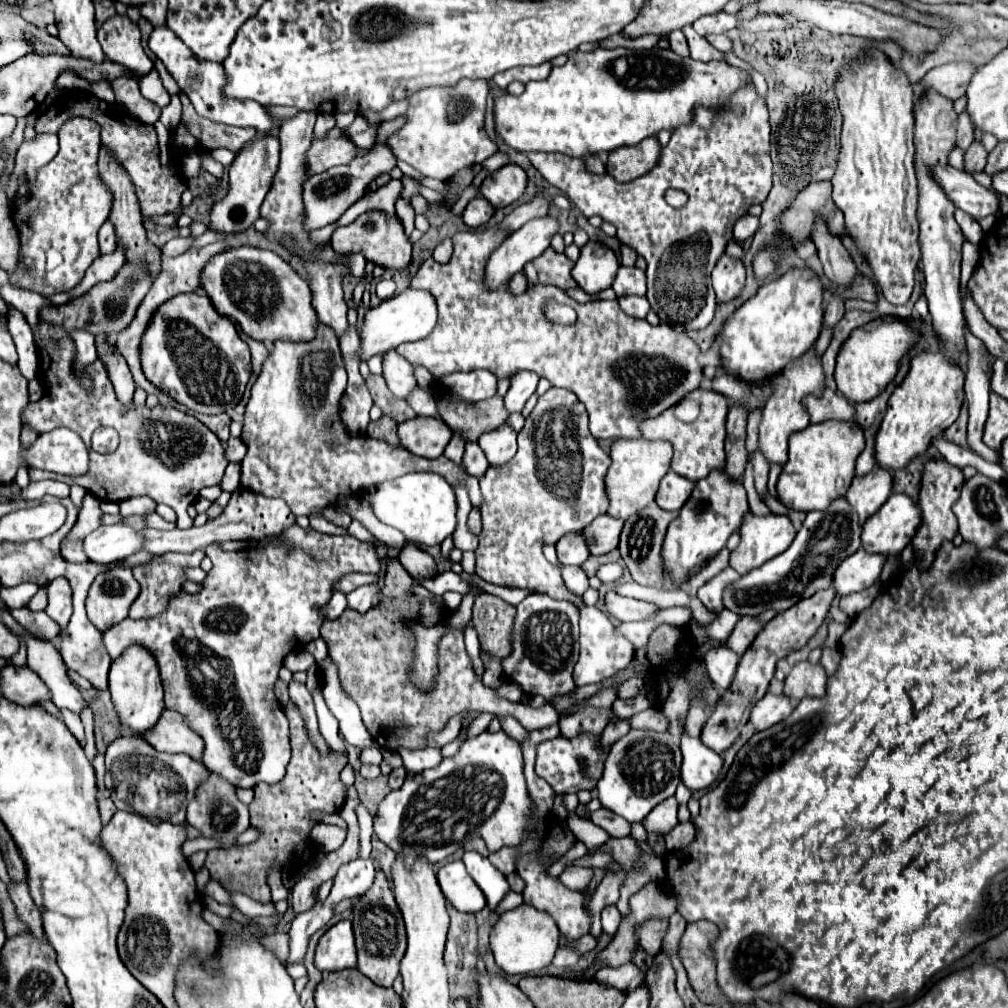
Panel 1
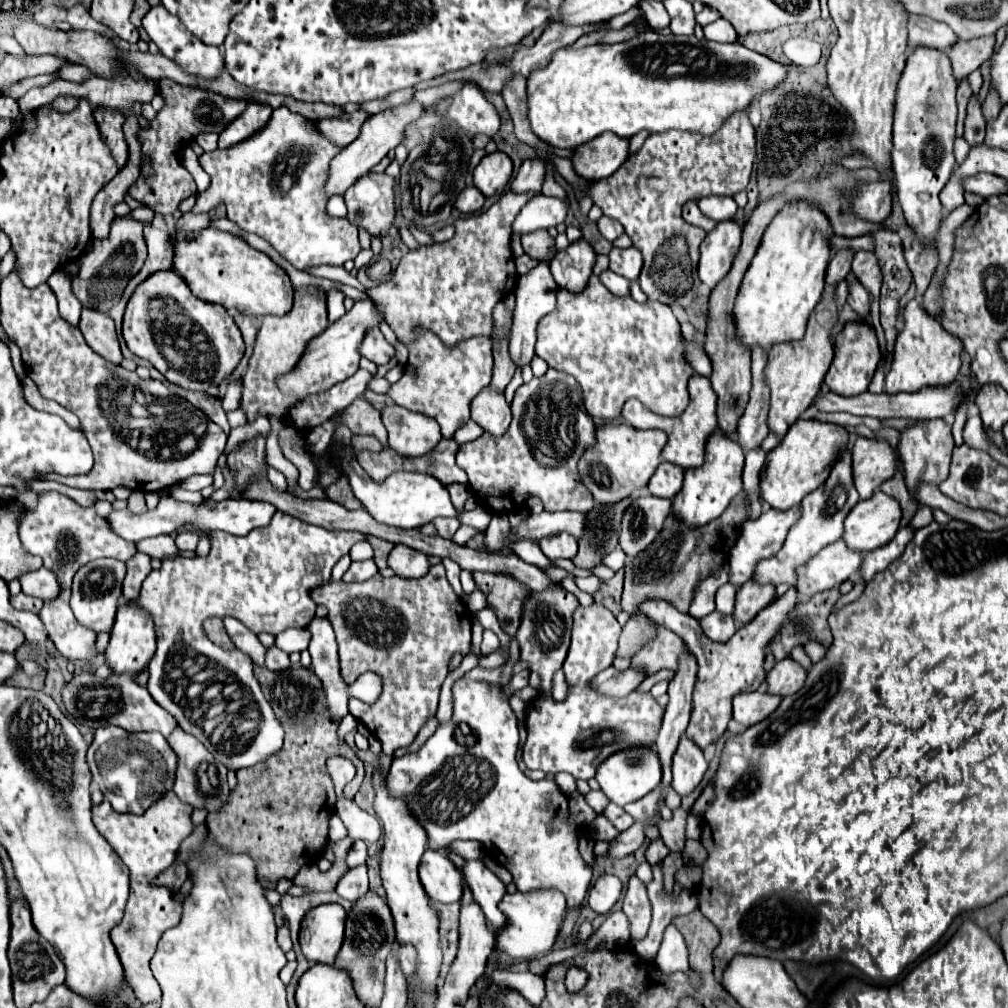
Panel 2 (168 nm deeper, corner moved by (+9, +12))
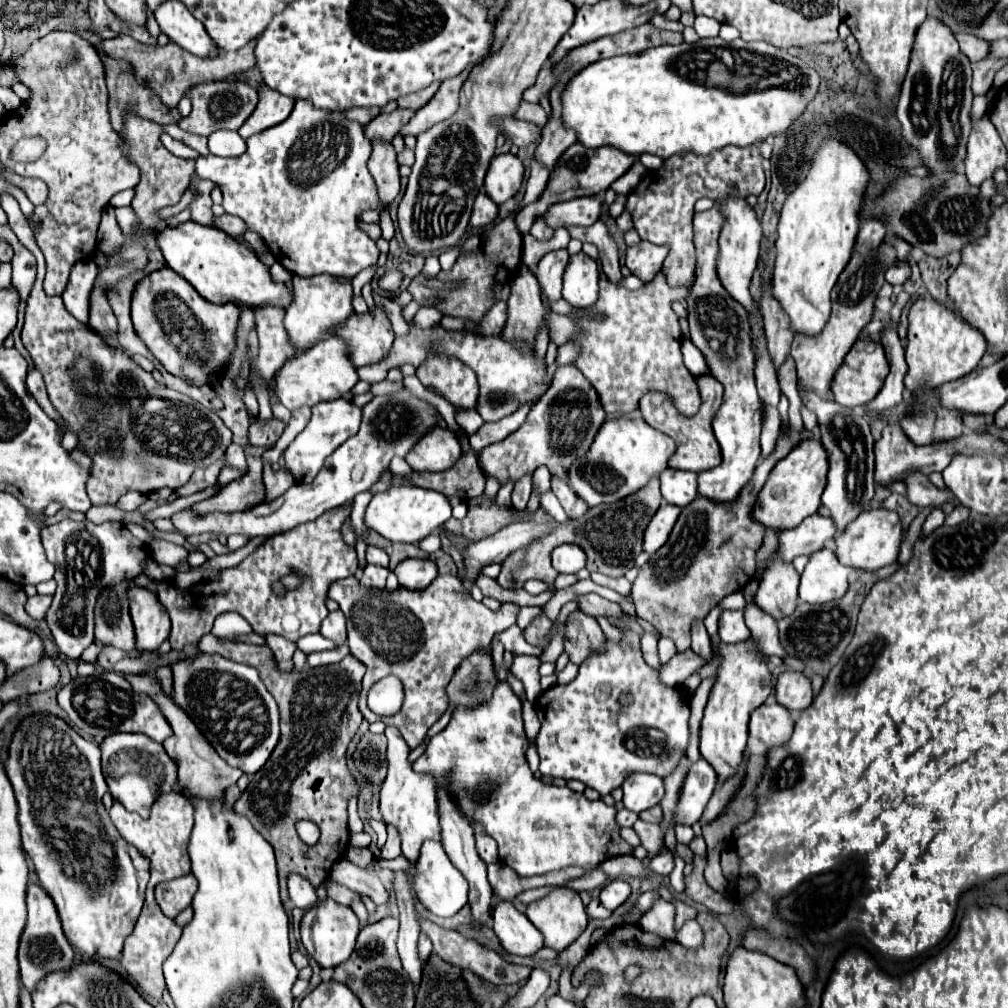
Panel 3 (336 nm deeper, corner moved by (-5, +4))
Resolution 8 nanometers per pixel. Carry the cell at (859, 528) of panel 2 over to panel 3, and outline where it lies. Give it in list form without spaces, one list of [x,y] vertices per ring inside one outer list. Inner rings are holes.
[[[872,509],[860,513],[838,537],[834,537],[834,541],[834,553],[842,565],[862,571],[876,571],[898,559],[898,549],[902,543],[902,525],[896,513],[886,509]]]

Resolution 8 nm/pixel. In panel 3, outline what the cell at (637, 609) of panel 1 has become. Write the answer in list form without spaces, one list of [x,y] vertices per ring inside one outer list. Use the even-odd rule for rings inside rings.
[[[744,641],[738,645],[720,645],[722,665],[718,669],[716,683],[710,691],[704,719],[700,727],[700,755],[712,765],[718,775],[718,783],[734,777],[746,749],[748,739],[748,719],[750,713],[760,707],[772,693],[772,675],[766,667],[764,655],[756,651],[754,643]]]

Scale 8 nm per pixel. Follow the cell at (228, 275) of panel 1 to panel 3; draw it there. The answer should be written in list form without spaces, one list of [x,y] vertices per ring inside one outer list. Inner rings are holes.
[[[194,221],[180,223],[176,227],[164,227],[156,231],[156,243],[162,251],[162,257],[166,261],[166,267],[176,271],[180,277],[184,277],[204,299],[212,303],[236,303],[236,305],[248,305],[248,307],[262,307],[262,305],[276,305],[276,307],[288,307],[292,301],[292,291],[286,283],[274,283],[270,279],[268,267],[260,263],[256,253],[248,249],[244,243],[238,243],[234,237],[224,233],[216,227],[204,227]]]

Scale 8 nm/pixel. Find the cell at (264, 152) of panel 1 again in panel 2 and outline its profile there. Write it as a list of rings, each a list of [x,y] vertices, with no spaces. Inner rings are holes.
[[[250,103],[248,109],[238,119],[234,119],[234,123],[226,127],[226,131],[220,133],[218,149],[228,149],[232,145],[238,145],[250,139],[254,133],[266,127],[266,123],[270,121],[270,115],[272,115],[272,109],[266,103]]]

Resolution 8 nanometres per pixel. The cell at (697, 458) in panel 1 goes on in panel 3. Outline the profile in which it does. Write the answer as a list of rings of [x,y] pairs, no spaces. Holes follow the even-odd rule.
[[[700,375],[696,377],[696,383],[698,383],[698,389],[700,389],[700,397],[702,397],[702,405],[698,409],[696,415],[692,417],[686,417],[682,415],[676,405],[672,403],[672,399],[660,391],[648,391],[642,399],[640,399],[640,411],[642,411],[642,417],[648,425],[656,427],[658,431],[670,435],[676,443],[676,453],[672,455],[672,459],[668,461],[668,467],[672,469],[686,469],[686,471],[708,471],[712,467],[716,467],[720,463],[720,449],[718,449],[718,443],[716,443],[716,437],[712,435],[712,419],[722,403],[722,385],[712,377],[712,375]]]

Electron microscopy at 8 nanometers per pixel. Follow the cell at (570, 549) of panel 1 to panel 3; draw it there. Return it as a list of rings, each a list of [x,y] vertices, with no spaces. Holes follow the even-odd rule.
[[[560,545],[552,551],[552,567],[558,573],[578,573],[586,565],[586,555],[576,545]]]

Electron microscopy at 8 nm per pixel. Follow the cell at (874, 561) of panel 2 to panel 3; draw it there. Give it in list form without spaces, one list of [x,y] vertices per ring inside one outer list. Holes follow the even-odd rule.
[[[934,509],[928,517],[926,517],[926,521],[924,521],[924,525],[922,525],[922,537],[928,537],[936,527],[940,527],[942,523],[944,523],[944,511],[942,509]]]

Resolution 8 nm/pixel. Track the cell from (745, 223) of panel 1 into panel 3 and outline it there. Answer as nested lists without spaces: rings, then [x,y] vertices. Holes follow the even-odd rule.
[[[718,205],[694,213],[694,247],[696,247],[696,275],[692,289],[686,297],[690,341],[702,351],[710,373],[722,383],[724,399],[714,415],[712,429],[722,451],[722,463],[698,475],[698,491],[708,499],[730,503],[736,499],[740,489],[750,481],[754,467],[760,459],[760,425],[762,425],[762,403],[754,385],[754,351],[750,347],[750,323],[748,311],[736,303],[716,273],[718,259],[718,233],[724,223]]]

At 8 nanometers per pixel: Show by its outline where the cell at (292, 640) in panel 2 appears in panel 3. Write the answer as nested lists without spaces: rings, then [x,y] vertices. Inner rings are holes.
[[[314,633],[314,635],[306,635],[304,639],[300,639],[298,643],[298,649],[302,649],[306,655],[308,653],[314,653],[314,651],[326,651],[326,649],[336,649],[336,643],[322,637],[320,633]]]

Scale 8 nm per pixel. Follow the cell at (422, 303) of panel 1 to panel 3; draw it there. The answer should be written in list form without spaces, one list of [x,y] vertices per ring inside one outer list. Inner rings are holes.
[[[328,337],[324,341],[318,341],[314,347],[310,347],[302,355],[288,359],[274,373],[270,385],[276,393],[276,397],[280,399],[280,403],[284,407],[288,407],[290,411],[294,411],[294,409],[304,407],[304,405],[314,407],[314,403],[320,403],[320,401],[340,399],[346,391],[350,391],[356,385],[356,381],[358,381],[356,367],[348,359],[344,341],[338,337]]]

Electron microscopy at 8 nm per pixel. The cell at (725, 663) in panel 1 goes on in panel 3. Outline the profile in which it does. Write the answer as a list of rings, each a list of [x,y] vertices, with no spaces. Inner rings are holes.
[[[724,611],[720,615],[720,641],[726,645],[742,643],[750,637],[750,629],[744,623],[744,611]]]

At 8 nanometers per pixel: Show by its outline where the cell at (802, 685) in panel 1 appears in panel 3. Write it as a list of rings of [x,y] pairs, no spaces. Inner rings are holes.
[[[796,671],[780,673],[774,691],[776,691],[776,701],[788,711],[802,711],[812,703],[810,679],[804,673]]]

